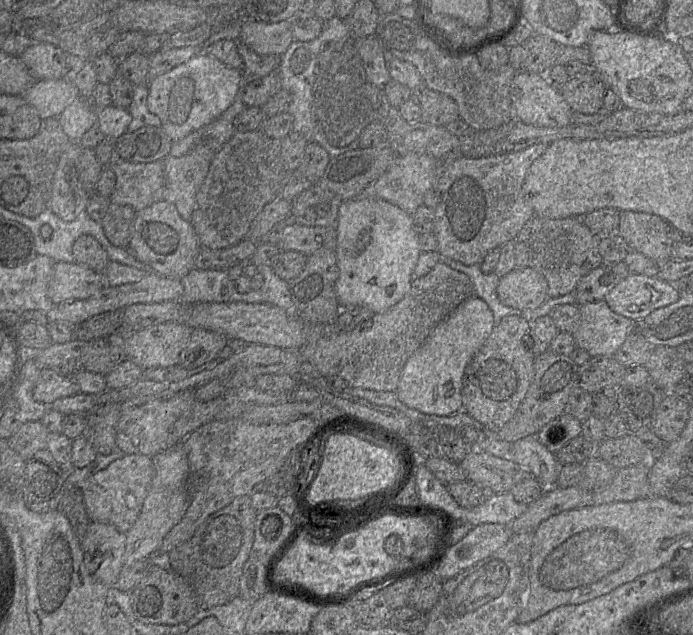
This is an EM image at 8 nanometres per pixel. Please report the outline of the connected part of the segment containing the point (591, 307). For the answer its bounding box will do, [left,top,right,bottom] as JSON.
[572,300,632,356]

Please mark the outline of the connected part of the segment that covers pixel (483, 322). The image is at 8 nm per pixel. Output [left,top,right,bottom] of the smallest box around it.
[396,295,495,416]

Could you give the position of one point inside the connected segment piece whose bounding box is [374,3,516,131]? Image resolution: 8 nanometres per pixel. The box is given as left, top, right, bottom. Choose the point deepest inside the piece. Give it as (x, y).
(482, 96)

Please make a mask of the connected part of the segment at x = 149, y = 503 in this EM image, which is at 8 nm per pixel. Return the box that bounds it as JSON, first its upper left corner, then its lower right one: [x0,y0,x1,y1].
[124,445,189,567]

